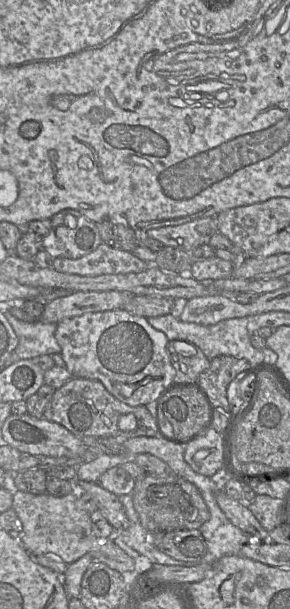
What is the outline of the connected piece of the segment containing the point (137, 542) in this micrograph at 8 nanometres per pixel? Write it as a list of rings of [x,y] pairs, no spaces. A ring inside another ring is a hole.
[[[120,495],[119,499],[123,504],[125,513],[129,520],[129,526],[123,531],[115,531],[120,534],[121,539],[140,555],[147,557],[153,564],[162,565],[179,565],[194,566],[200,563],[187,563],[185,561],[176,560],[156,548],[151,543],[151,532],[147,531],[140,523],[137,512],[134,509],[132,495]]]

